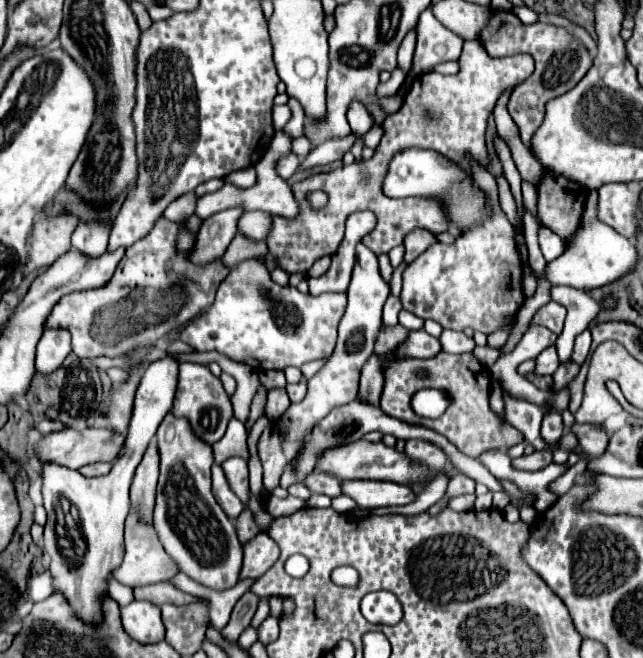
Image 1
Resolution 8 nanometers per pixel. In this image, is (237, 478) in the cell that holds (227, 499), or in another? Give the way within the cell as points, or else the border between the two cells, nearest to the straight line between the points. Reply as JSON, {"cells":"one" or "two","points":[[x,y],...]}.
{"cells":"two","points":[[221,465],[230,488],[246,505]]}

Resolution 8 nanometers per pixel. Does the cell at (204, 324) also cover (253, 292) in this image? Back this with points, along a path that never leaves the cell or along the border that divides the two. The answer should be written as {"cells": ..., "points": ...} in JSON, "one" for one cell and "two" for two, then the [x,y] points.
{"cells":"one","points":[[212,327]]}

